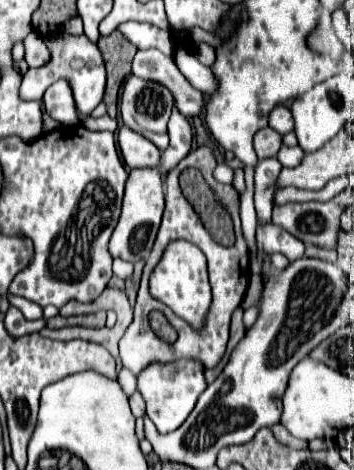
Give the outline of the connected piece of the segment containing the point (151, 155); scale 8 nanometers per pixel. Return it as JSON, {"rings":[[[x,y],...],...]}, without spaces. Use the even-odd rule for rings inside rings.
{"rings":[[[127,126],[119,128],[119,150],[125,164],[133,168],[157,168],[161,160],[161,150],[147,138],[131,132]]]}

